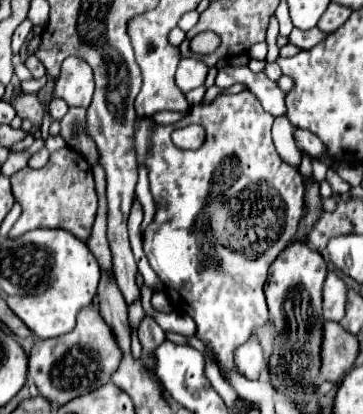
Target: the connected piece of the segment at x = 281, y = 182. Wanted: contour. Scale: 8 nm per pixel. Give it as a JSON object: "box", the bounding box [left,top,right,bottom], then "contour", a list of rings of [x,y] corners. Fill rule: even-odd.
{"box":[135,91,303,379],"contour":[[[241,91],[237,95],[217,95],[211,103],[199,103],[199,105],[193,105],[189,115],[181,119],[179,125],[201,125],[207,133],[203,145],[199,149],[193,149],[193,151],[187,151],[187,149],[179,149],[173,145],[171,141],[171,131],[177,127],[177,125],[167,125],[167,127],[159,127],[159,125],[153,125],[151,119],[147,117],[137,117],[135,119],[135,157],[137,157],[137,165],[145,165],[147,171],[149,171],[149,183],[151,183],[151,195],[155,199],[155,217],[153,221],[149,223],[149,227],[145,229],[143,233],[143,251],[153,267],[153,271],[161,277],[163,285],[165,285],[165,293],[173,305],[173,309],[181,311],[181,313],[187,313],[189,317],[193,317],[193,321],[197,323],[197,333],[195,337],[205,343],[213,355],[217,357],[219,365],[221,365],[221,377],[225,379],[225,373],[231,373],[231,371],[237,371],[235,367],[235,349],[239,345],[243,345],[249,335],[253,333],[255,327],[263,325],[263,321],[269,319],[267,315],[267,303],[265,303],[265,295],[263,295],[263,285],[267,281],[267,271],[269,271],[269,265],[277,259],[277,255],[295,241],[295,233],[297,233],[297,225],[299,225],[299,219],[303,215],[303,181],[301,181],[301,175],[295,167],[291,167],[289,163],[285,163],[279,153],[275,151],[273,147],[273,141],[271,141],[271,125],[273,125],[273,115],[265,113],[261,103],[257,101],[257,97],[251,93],[251,91]]]}

